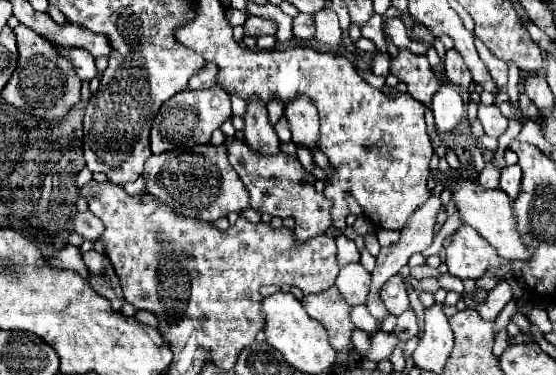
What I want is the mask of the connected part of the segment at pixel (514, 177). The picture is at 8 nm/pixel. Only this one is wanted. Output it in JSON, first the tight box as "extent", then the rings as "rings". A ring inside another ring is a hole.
{"extent":[499,164,521,200],"rings":[[[517,164],[501,170],[501,186],[499,186],[499,188],[501,188],[511,200],[517,198],[517,194],[519,194],[519,184],[521,184],[521,168],[519,168]]]}

